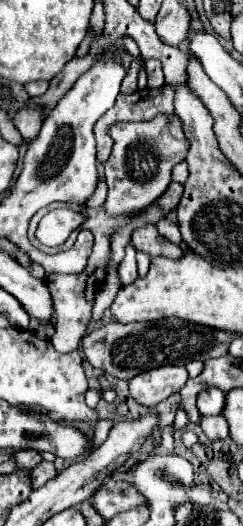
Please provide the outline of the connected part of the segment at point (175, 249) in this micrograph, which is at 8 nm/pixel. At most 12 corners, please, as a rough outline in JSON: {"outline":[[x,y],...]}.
{"outline":[[155,224],[133,230],[131,244],[151,256],[179,259],[183,251]]}

